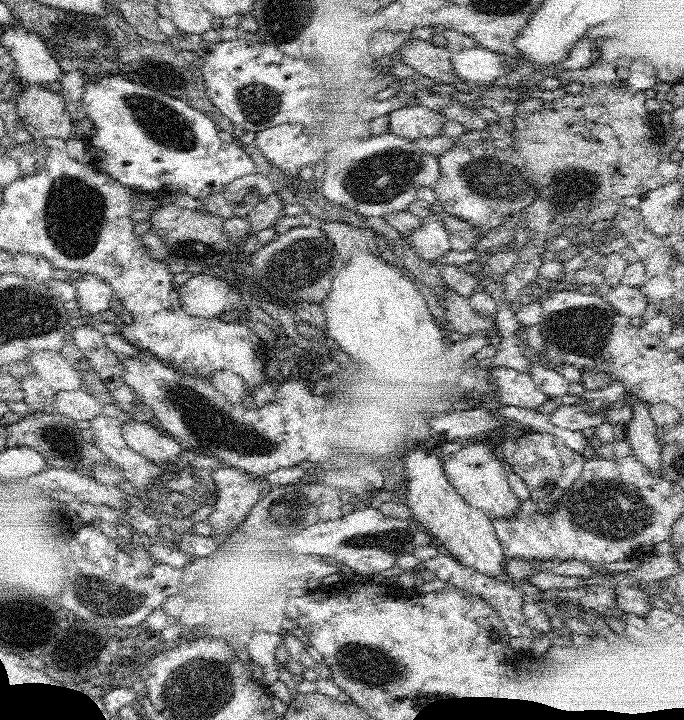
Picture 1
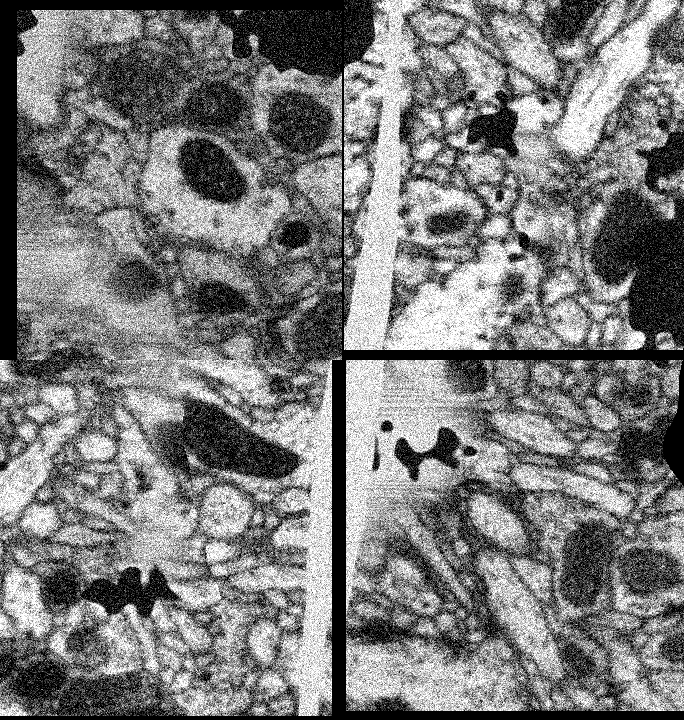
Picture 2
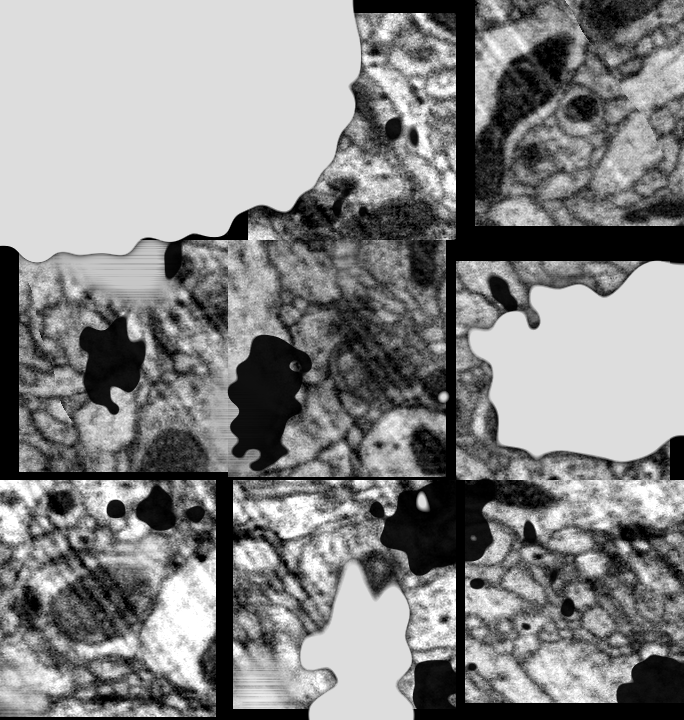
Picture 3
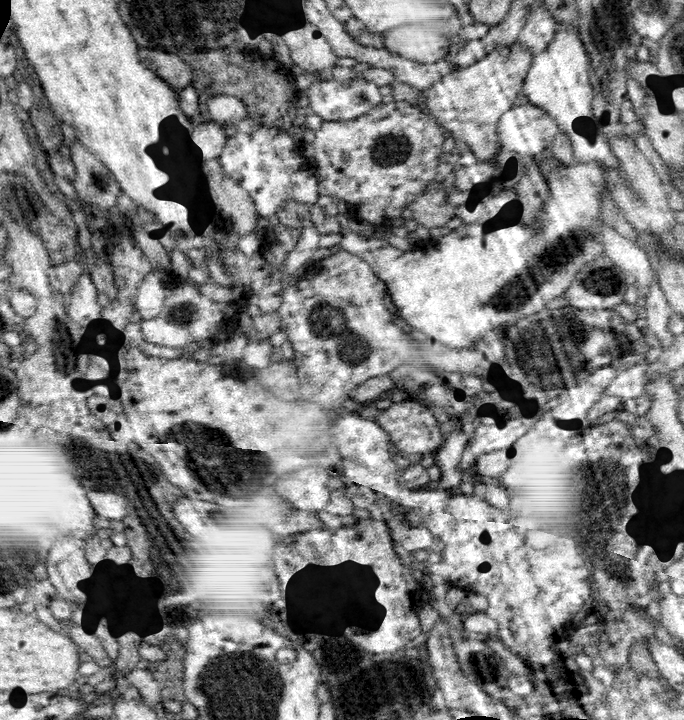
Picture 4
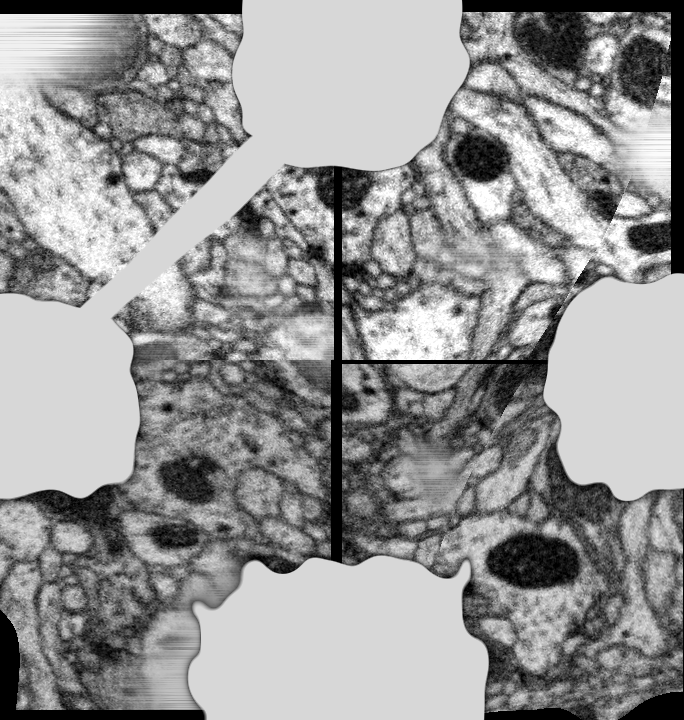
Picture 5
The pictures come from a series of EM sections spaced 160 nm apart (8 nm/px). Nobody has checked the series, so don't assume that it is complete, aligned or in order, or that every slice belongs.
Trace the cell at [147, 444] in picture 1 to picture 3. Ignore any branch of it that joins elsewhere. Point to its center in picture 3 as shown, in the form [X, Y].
[447, 84]

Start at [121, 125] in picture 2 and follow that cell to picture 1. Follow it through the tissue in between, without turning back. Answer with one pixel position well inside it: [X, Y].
[34, 64]

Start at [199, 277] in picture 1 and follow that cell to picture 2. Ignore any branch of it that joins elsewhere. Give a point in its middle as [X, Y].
[241, 347]

